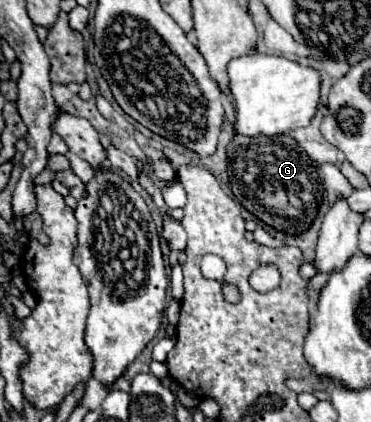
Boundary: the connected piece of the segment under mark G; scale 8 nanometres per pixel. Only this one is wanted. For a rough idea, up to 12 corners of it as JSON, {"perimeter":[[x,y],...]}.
{"perimeter":[[290,135],[226,147],[230,189],[290,235],[324,201],[314,161]]}

